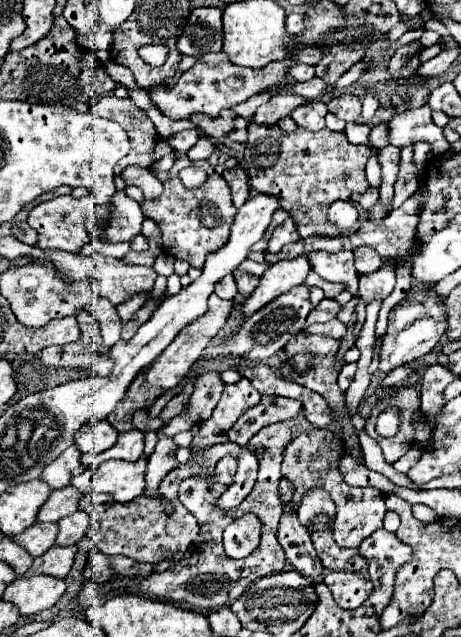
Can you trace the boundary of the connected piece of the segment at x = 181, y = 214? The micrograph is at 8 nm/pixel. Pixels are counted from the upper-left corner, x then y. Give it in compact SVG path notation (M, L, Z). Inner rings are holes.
M178 152L176 154L176 164L170 170L170 178L164 182L164 192L162 196L154 200L144 200L142 202L142 212L146 218L154 220L162 232L162 248L166 254L186 260L194 268L202 268L204 260L210 252L216 252L220 246L228 242L230 236L230 226L236 216L236 208L230 198L230 186L228 182L212 170L208 160L204 162L192 162L186 154ZM188 166L202 166L210 168L208 170L208 180L200 188L186 188L178 172Z

